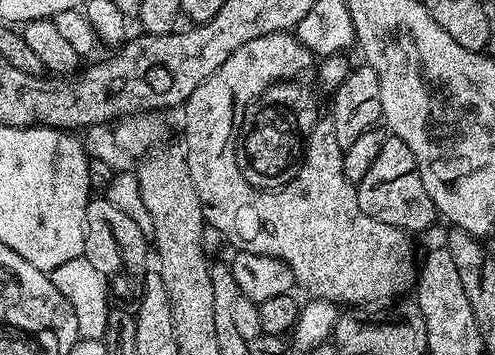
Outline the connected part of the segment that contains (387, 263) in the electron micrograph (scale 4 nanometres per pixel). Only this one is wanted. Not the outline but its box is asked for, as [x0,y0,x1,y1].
[183,31,419,306]

